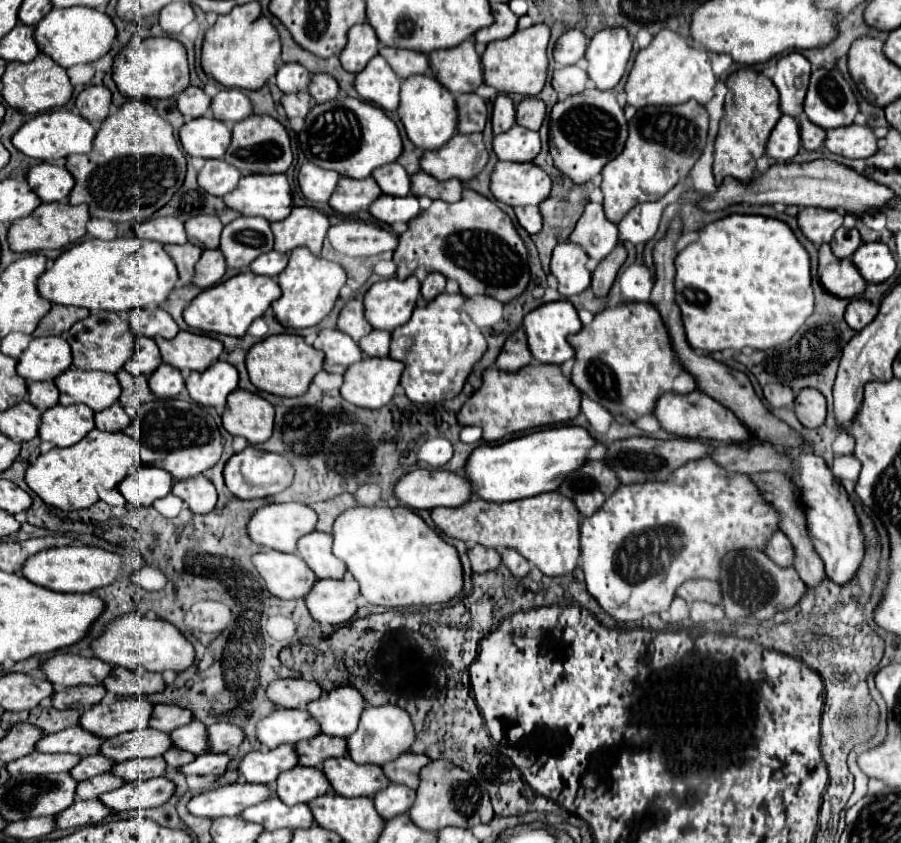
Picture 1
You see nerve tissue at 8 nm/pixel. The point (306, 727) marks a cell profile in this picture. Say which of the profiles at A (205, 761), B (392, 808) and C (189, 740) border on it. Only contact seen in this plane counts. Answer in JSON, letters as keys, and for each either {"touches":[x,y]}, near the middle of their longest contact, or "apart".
{"A":"apart","B":"apart","C":"apart"}

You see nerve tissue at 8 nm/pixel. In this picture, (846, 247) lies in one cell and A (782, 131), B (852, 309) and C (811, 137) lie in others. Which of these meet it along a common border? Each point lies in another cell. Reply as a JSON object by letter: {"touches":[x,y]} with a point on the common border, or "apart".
{"A":"apart","B":"apart","C":"apart"}

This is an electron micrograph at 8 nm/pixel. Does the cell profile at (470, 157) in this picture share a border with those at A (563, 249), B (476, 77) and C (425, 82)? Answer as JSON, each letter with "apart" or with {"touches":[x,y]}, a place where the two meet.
{"A":"apart","B":"apart","C":{"touches":[442,147]}}

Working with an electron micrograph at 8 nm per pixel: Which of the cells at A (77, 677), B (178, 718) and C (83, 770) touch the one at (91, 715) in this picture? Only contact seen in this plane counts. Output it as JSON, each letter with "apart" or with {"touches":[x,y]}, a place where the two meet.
{"A":"apart","B":{"touches":[150,715]},"C":"apart"}

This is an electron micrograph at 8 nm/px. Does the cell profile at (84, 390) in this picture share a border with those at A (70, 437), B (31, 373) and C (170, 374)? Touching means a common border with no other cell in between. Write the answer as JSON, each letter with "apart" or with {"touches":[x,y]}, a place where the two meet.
{"A":{"touches":[78,403]},"B":{"touches":[63,371]},"C":"apart"}

